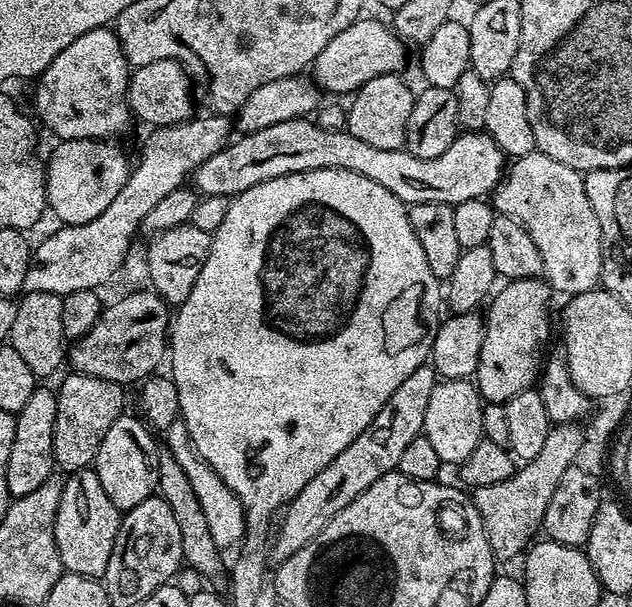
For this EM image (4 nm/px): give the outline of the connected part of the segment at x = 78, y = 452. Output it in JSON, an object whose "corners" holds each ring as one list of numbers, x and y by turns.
{"corners":[[70,373,56,387,58,405,54,426,54,461,63,472,84,471,93,464,100,441,104,441,108,429,112,429,114,422,124,414,122,391,124,387,121,383,77,373]]}

